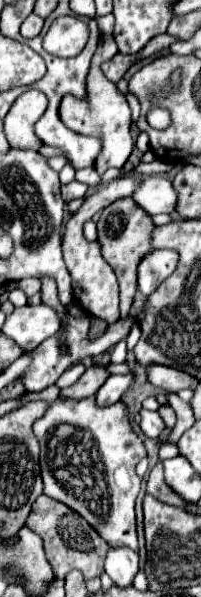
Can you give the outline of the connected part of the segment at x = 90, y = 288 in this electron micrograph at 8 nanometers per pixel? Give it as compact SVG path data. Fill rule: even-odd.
M115 178L115 180L111 180L107 186L99 188L99 196L87 196L83 206L79 208L79 212L73 214L69 218L69 222L65 224L63 256L65 256L65 264L67 264L67 270L69 270L71 280L73 280L75 300L81 302L81 306L85 308L87 314L99 316L107 322L119 320L119 286L117 286L117 278L115 278L113 268L105 262L105 258L101 254L101 244L99 242L87 242L83 238L83 224L87 220L91 220L97 212L107 208L111 202L125 198L125 196L133 196L133 192L139 186L141 186L141 180L137 180L137 178Z

